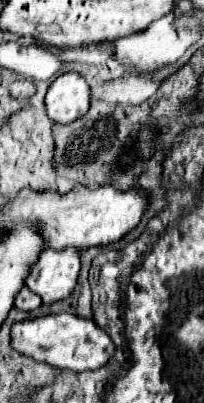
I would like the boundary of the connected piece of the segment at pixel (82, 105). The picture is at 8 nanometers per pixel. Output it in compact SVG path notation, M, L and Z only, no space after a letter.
M77 72L61 74L53 80L45 96L47 116L55 124L69 124L89 110L89 86Z

